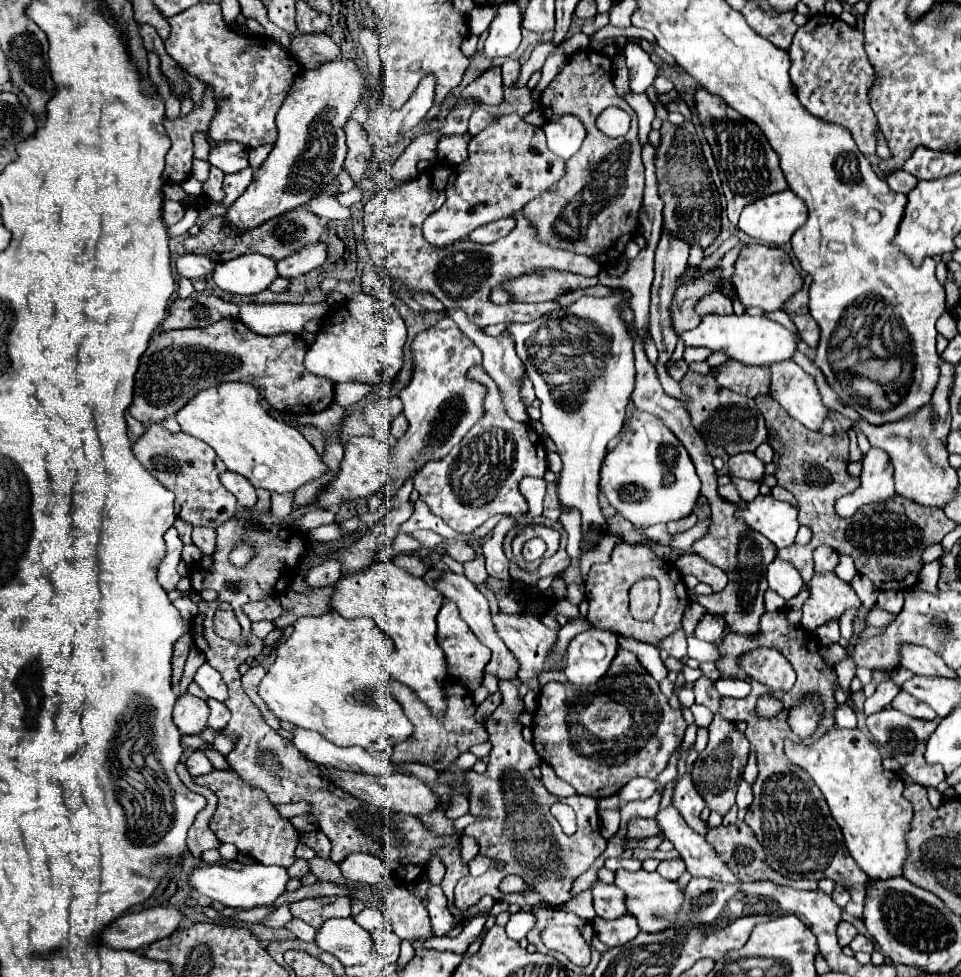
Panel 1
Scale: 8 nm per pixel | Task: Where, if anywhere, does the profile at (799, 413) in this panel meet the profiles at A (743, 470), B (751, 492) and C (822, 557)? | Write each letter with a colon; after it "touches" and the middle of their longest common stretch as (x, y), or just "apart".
A: apart
B: apart
C: apart

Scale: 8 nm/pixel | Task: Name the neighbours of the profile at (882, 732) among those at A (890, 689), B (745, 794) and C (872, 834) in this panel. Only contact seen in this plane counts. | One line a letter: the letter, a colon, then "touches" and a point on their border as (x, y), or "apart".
A: touches (875, 712)
B: apart
C: touches (875, 742)

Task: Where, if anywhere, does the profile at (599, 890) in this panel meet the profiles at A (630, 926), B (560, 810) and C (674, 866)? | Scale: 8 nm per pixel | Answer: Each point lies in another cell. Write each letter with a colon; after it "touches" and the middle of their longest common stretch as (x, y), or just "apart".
A: touches (612, 919)
B: apart
C: apart

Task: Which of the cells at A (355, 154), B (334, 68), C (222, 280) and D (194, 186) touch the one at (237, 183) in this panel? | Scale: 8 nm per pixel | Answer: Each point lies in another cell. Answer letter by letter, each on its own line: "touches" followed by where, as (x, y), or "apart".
A: apart
B: touches (243, 191)
C: apart
D: apart

